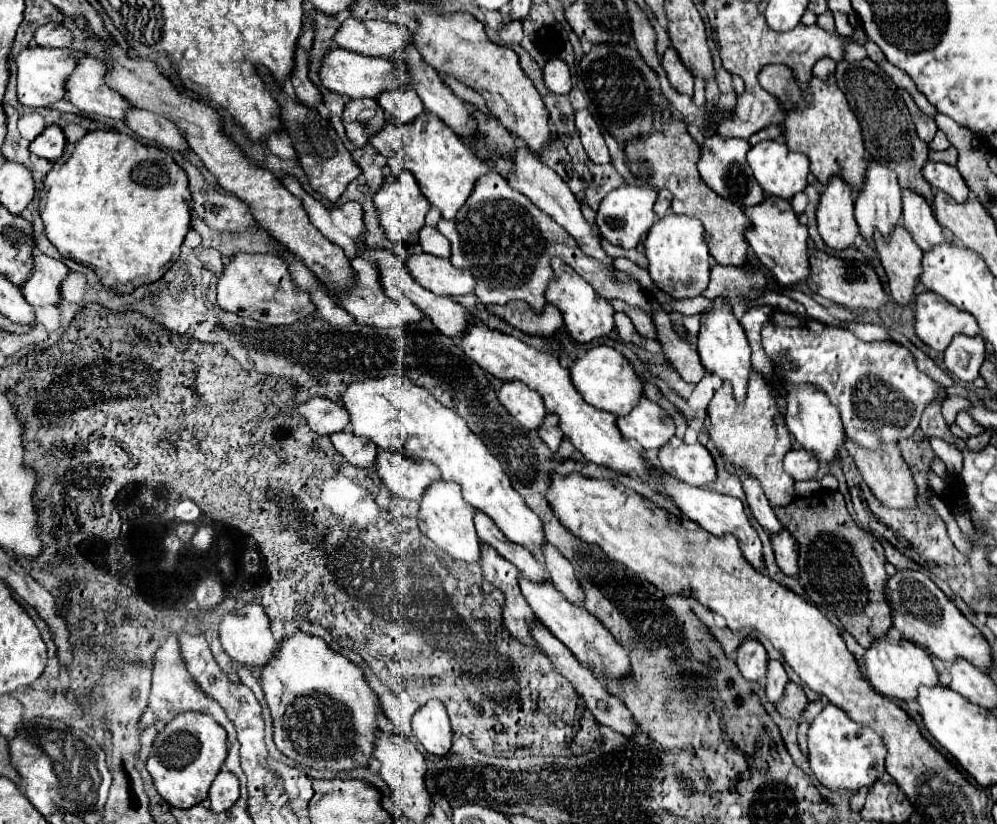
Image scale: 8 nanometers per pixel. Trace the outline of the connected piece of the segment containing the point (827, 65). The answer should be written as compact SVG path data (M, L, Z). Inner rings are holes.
M825 57L818 61L812 69L812 74L819 79L827 79L829 75L835 73L836 62L831 58Z

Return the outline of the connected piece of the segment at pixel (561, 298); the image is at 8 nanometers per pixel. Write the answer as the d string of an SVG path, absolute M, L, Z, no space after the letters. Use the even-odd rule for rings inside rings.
M553 259L553 271L557 279L545 291L545 299L563 313L569 335L577 343L591 343L593 339L605 339L615 329L615 321L613 321L615 311L609 307L609 303L603 297L599 297L595 289L561 259Z

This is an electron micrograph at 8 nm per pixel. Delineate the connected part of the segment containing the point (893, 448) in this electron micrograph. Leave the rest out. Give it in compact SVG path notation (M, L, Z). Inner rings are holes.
M845 437L845 447L851 453L851 457L857 463L859 473L863 475L865 483L869 485L869 489L873 491L873 495L891 509L915 509L917 507L917 483L907 467L907 463L901 457L901 451L897 445L889 445L887 449L877 449L875 453L863 453L863 449L859 449L859 445L851 445L851 441L847 441Z

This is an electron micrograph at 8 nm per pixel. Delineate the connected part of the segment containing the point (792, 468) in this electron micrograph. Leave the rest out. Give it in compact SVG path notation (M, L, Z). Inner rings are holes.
M797 449L797 451L789 451L783 459L783 469L795 479L795 481L803 481L803 479L813 479L819 463L815 461L815 457L811 457L811 453L807 453L805 449Z

